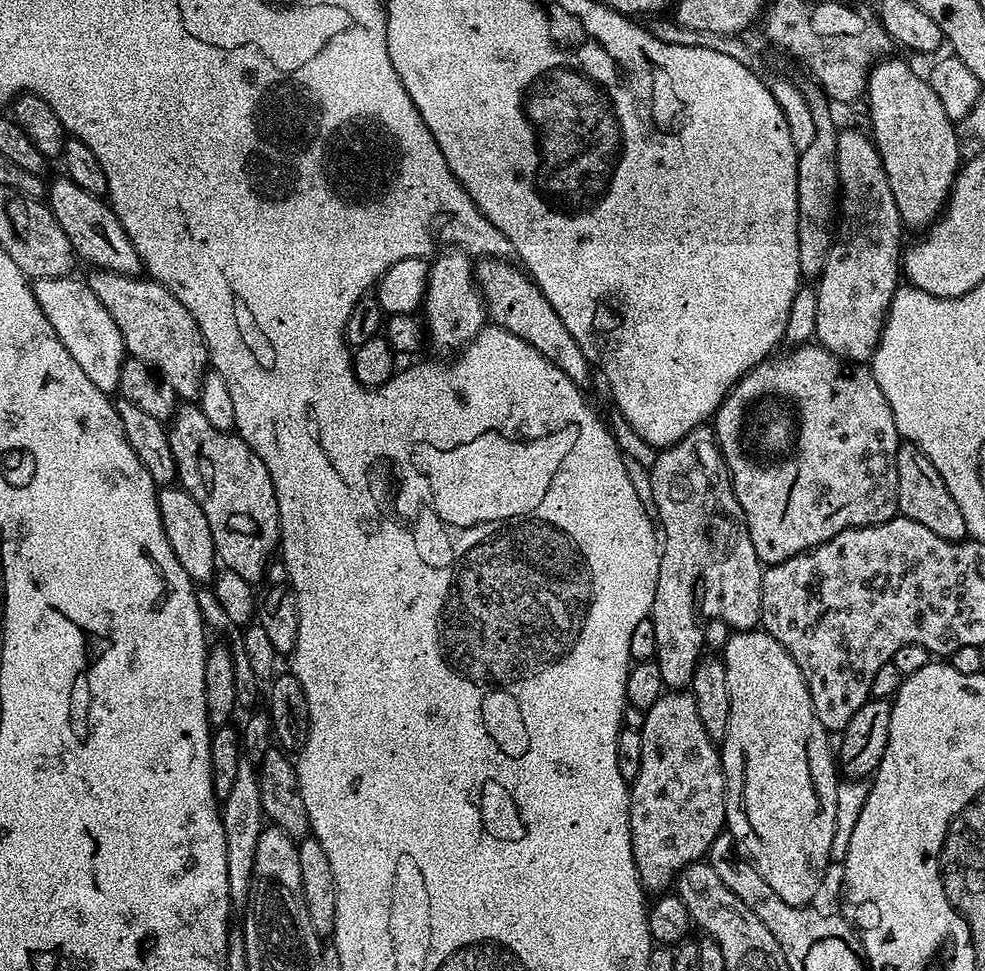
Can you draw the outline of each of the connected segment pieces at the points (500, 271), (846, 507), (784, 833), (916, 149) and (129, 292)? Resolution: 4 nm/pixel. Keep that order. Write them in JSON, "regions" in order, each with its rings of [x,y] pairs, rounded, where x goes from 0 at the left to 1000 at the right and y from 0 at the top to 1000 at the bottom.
{"regions":[[[[487,266],[482,269],[483,294],[487,296],[487,304],[491,307],[491,320],[494,329],[508,338],[518,340],[518,344],[526,344],[538,356],[550,364],[571,385],[575,385],[590,398],[603,387],[603,380],[598,375],[595,365],[579,348],[579,340],[571,336],[571,327],[562,323],[558,311],[550,303],[550,299],[541,290],[540,285],[530,279],[523,271],[512,266]]],[[[827,352],[805,357],[803,361],[801,367],[789,366],[787,369],[778,370],[770,378],[755,384],[750,393],[736,406],[735,413],[728,420],[725,429],[725,438],[727,437],[725,452],[735,468],[735,475],[745,501],[745,509],[755,526],[761,558],[765,558],[765,566],[770,571],[773,582],[776,583],[793,581],[798,579],[798,575],[806,575],[815,568],[822,568],[835,558],[847,554],[861,544],[878,544],[884,540],[894,540],[912,530],[910,464],[916,455],[916,450],[908,439],[908,426],[904,422],[904,414],[899,414],[899,406],[891,402],[891,393],[885,387],[884,378],[855,371]]],[[[775,649],[744,650],[734,665],[733,679],[737,686],[737,706],[741,706],[741,748],[737,748],[737,756],[730,767],[737,813],[737,856],[754,874],[758,885],[768,891],[774,904],[778,904],[778,912],[782,912],[782,917],[786,917],[786,921],[790,921],[794,929],[807,935],[815,935],[825,930],[824,926],[831,921],[832,913],[837,910],[837,901],[841,898],[841,885],[845,882],[845,868],[849,865],[849,843],[853,840],[853,807],[849,804],[851,783],[847,778],[847,766],[846,763],[845,766],[841,763],[841,751],[835,748],[835,744],[830,744],[830,735],[826,735],[826,723],[822,719],[818,698],[814,698],[814,690],[810,690],[810,682],[802,678],[800,670],[782,652]]],[[[906,61],[894,62],[881,78],[879,104],[881,103],[881,124],[885,127],[883,139],[889,153],[893,156],[895,171],[904,187],[904,196],[908,196],[908,208],[914,217],[915,228],[921,234],[923,231],[926,235],[934,235],[930,237],[938,237],[953,223],[962,208],[971,178],[977,172],[977,144],[971,139],[971,128],[961,119],[943,83],[937,77],[934,79],[920,63]]],[[[105,278],[90,281],[87,291],[95,303],[99,303],[99,311],[112,319],[116,336],[120,336],[124,344],[127,364],[157,381],[161,390],[175,399],[184,413],[198,413],[206,396],[207,384],[212,382],[213,372],[211,357],[193,319],[189,319],[189,315],[185,315],[185,311],[181,311],[181,307],[177,307],[177,303],[173,303],[173,299],[164,296],[159,288]]]]}

